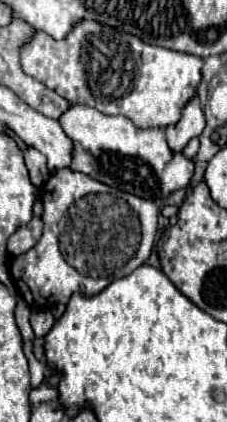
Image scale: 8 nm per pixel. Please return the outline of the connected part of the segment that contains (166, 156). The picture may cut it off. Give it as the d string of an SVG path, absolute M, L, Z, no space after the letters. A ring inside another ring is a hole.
M69 104L65 114L61 114L61 118L59 118L59 124L73 142L73 162L69 164L69 170L83 172L83 174L91 176L93 180L113 186L117 190L131 192L139 198L159 202L165 196L169 196L171 192L185 188L193 176L193 162L189 158L185 158L183 154L173 154L167 146L165 132L159 128L141 130L133 122L129 122L129 118L125 118L125 116L107 116L107 114L101 114L99 110L93 110L91 106L81 106L81 104Z

